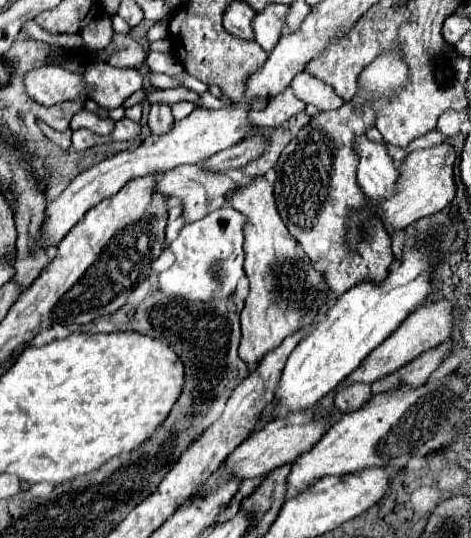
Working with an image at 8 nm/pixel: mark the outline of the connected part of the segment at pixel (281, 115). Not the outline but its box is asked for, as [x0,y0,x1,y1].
[249,87,305,127]

